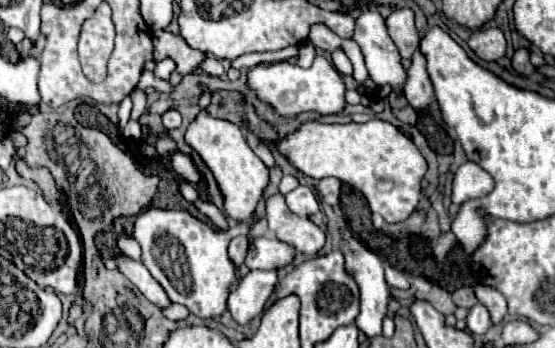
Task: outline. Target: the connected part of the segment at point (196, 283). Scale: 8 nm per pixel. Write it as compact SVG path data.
M264 197L260 199L253 218L240 222L227 231L217 231L199 221L185 209L149 207L135 217L131 237L141 245L141 263L159 281L173 303L185 305L193 315L207 319L219 317L227 309L229 285L235 281L235 267L227 255L227 245L235 236L246 235L255 220L266 216Z

